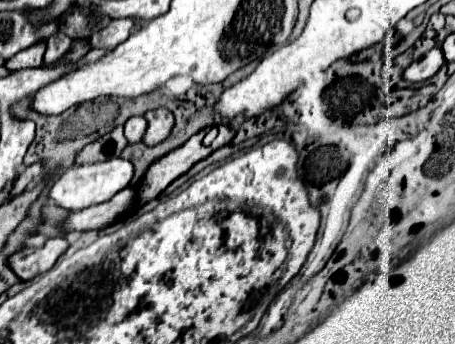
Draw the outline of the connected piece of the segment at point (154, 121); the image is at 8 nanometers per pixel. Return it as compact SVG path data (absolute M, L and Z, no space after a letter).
M154 109L154 111L148 111L144 117L148 121L148 129L146 129L146 135L144 135L142 143L158 145L158 143L162 143L162 141L166 141L170 137L172 127L174 127L172 111L168 111L168 109Z

